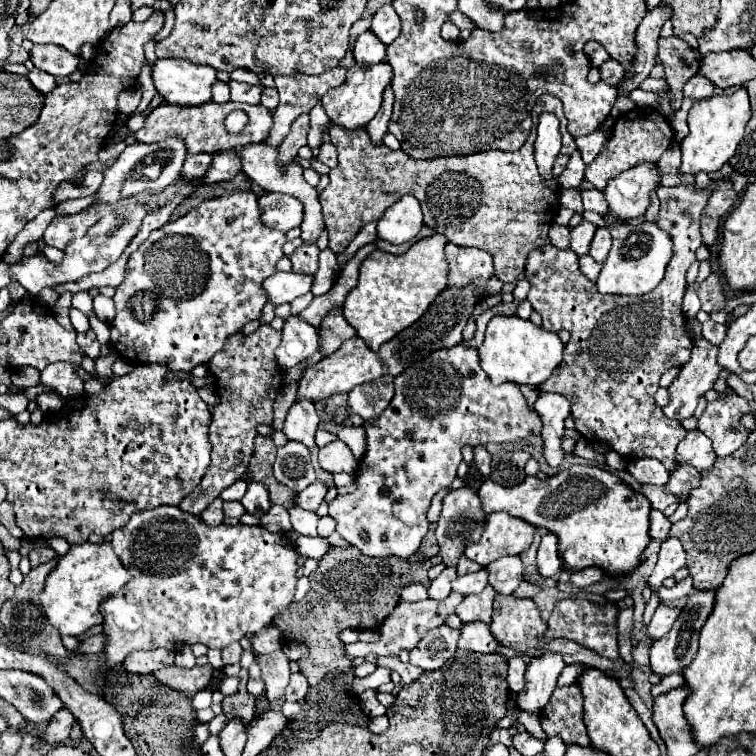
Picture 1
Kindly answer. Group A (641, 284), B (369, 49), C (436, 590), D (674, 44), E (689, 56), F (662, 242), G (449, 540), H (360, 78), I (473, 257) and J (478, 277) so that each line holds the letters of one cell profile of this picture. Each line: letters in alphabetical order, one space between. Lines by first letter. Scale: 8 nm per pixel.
A F
B
C
D E
G
H
I J

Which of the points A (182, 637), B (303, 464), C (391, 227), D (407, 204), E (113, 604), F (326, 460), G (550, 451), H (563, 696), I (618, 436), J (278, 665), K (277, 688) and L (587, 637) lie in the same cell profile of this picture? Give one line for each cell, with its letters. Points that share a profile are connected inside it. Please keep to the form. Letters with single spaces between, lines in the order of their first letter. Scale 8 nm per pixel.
A E
B
C D
F
G
H
I
J K
L

